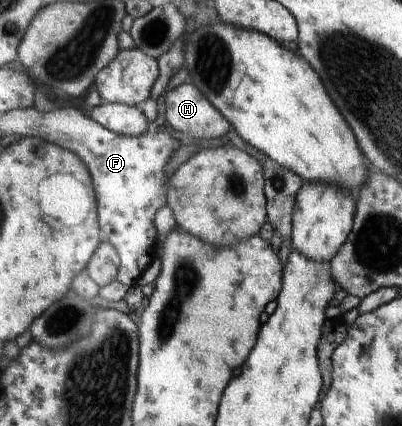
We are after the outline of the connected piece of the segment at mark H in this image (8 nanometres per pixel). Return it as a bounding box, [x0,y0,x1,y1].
[164,80,232,142]

